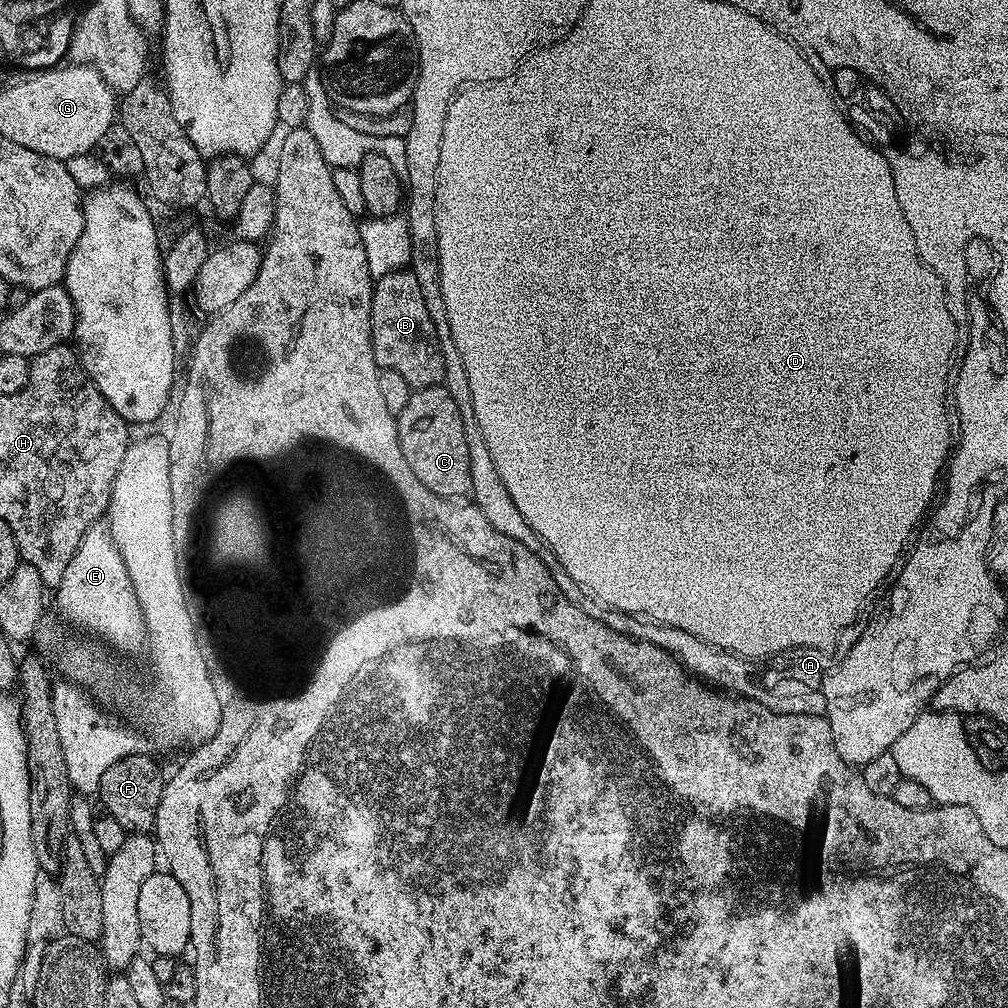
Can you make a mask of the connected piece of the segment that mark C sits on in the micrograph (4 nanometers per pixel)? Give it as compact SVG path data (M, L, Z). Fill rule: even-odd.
M443 385L418 388L411 391L408 403L397 416L399 444L411 472L432 493L451 500L465 497L462 495L474 484L474 454L468 442L466 416L464 418L457 400Z

